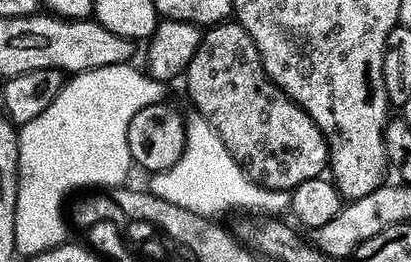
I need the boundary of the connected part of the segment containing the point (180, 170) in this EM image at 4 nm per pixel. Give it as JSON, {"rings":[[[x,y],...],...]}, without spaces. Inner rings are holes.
{"rings":[[[190,111],[186,124],[186,148],[181,160],[173,169],[152,175],[147,186],[148,193],[166,200],[169,204],[185,208],[197,215],[210,218],[231,210],[261,212],[264,216],[281,216],[291,207],[292,195],[284,190],[271,190],[253,181],[239,161],[232,156],[220,137],[218,130],[209,124],[199,111]]]}

